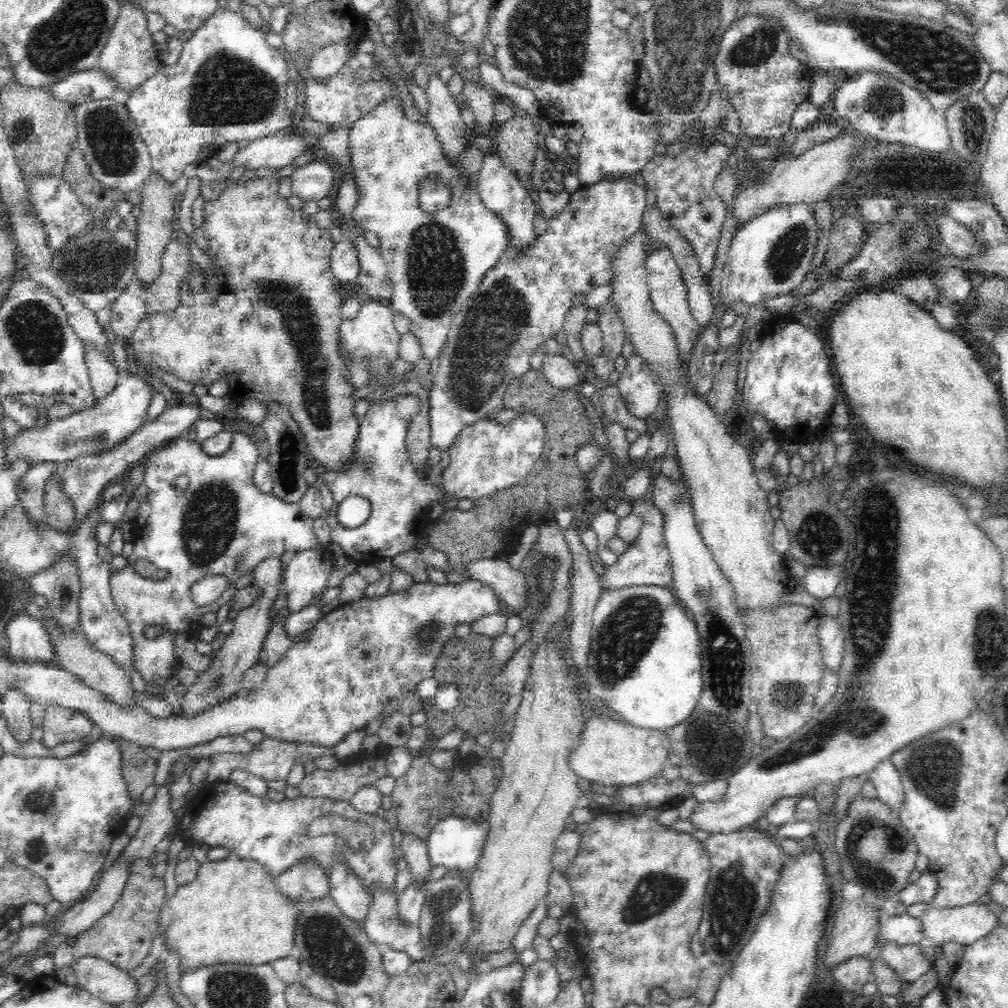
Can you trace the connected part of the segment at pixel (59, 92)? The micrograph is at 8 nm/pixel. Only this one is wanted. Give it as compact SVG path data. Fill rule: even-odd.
M98 68L88 72L72 72L72 76L58 80L56 84L48 86L48 90L54 98L78 106L84 102L108 98L114 92L114 78L102 74Z

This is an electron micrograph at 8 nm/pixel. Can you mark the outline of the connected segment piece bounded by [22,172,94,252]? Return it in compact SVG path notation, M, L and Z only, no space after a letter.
M46 172L40 174L38 178L30 178L30 176L22 174L22 178L30 192L30 208L34 208L36 218L44 224L44 230L48 234L48 248L52 252L64 248L72 238L88 232L88 226L94 226L92 212L80 204L76 192L68 186L68 182L64 178L56 178Z

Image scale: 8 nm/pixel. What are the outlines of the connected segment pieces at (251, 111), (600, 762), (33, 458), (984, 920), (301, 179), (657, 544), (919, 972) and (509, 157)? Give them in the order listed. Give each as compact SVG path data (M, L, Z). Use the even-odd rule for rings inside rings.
M228 6L218 8L218 12L192 34L174 66L162 66L156 76L136 86L124 104L134 126L140 130L140 140L150 152L152 172L174 186L174 182L184 176L182 172L186 166L218 156L220 148L228 142L244 146L264 136L292 130L296 126L296 112L288 112L286 108L286 90L290 82L294 82L294 74L288 56L270 46L264 30L252 28L236 6Z
M594 714L586 720L580 742L570 754L568 766L578 778L590 780L592 784L600 782L612 788L614 786L628 788L644 784L656 776L662 776L664 764L668 764L668 756L670 756L670 740L664 732L638 728L622 720L612 720Z
M134 372L126 382L118 382L118 386L108 396L96 400L96 404L88 410L76 412L70 418L50 420L44 428L38 428L34 424L32 428L22 430L16 438L4 436L6 460L8 462L28 460L36 464L38 462L66 464L80 456L94 456L100 452L108 452L118 444L126 442L142 424L146 424L152 394L154 394L152 386L148 384L144 372Z
M912 904L908 908L908 914L918 918L924 928L924 944L930 944L934 948L942 948L948 942L950 944L964 944L966 948L984 940L996 926L998 926L998 916L988 908L988 904L968 904L960 908L934 908L932 904Z
M314 160L290 174L292 196L298 196L304 202L318 202L328 198L330 190L334 188L334 172L324 160Z
M638 500L632 504L632 514L640 516L644 526L638 534L638 540L630 544L630 548L618 558L618 562L606 568L604 576L600 578L602 588L630 588L630 586L672 586L672 558L668 546L664 542L664 514L654 506L654 502Z
M912 944L912 946L882 946L880 950L880 960L892 968L898 978L904 982L904 986L912 986L918 978L922 978L928 970L934 968L934 960L924 956L922 944Z
M520 110L494 130L494 152L504 166L516 172L522 184L532 178L538 144L542 144L538 126Z

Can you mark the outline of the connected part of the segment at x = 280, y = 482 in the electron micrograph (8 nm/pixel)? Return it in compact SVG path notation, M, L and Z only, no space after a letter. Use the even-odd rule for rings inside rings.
M270 404L266 408L266 416L264 416L264 422L262 422L262 428L266 432L266 438L268 438L268 444L270 444L270 456L268 456L268 462L270 462L270 470L272 470L272 480L274 480L274 492L272 496L284 500L284 502L290 502L290 504L300 504L300 500L306 496L306 490L310 488L306 478L304 478L304 472L308 468L312 468L312 460L308 456L308 446L306 446L306 438L300 430L300 426L292 420L292 414L286 410L284 404Z

